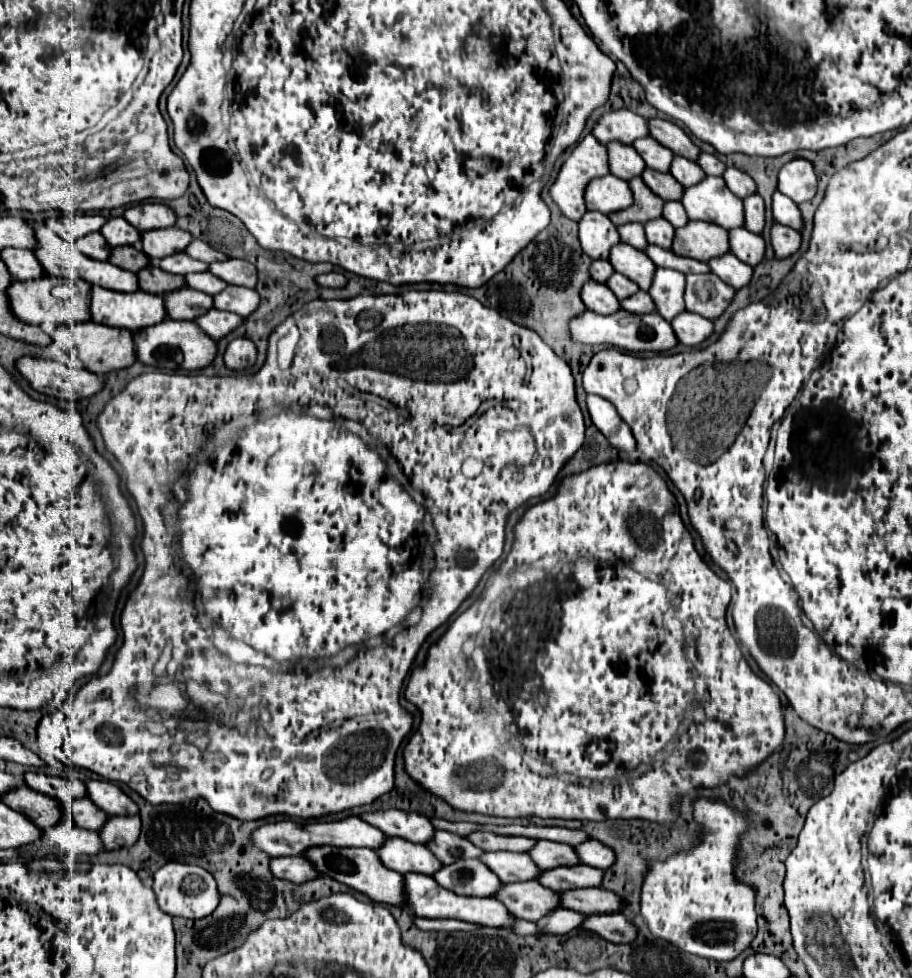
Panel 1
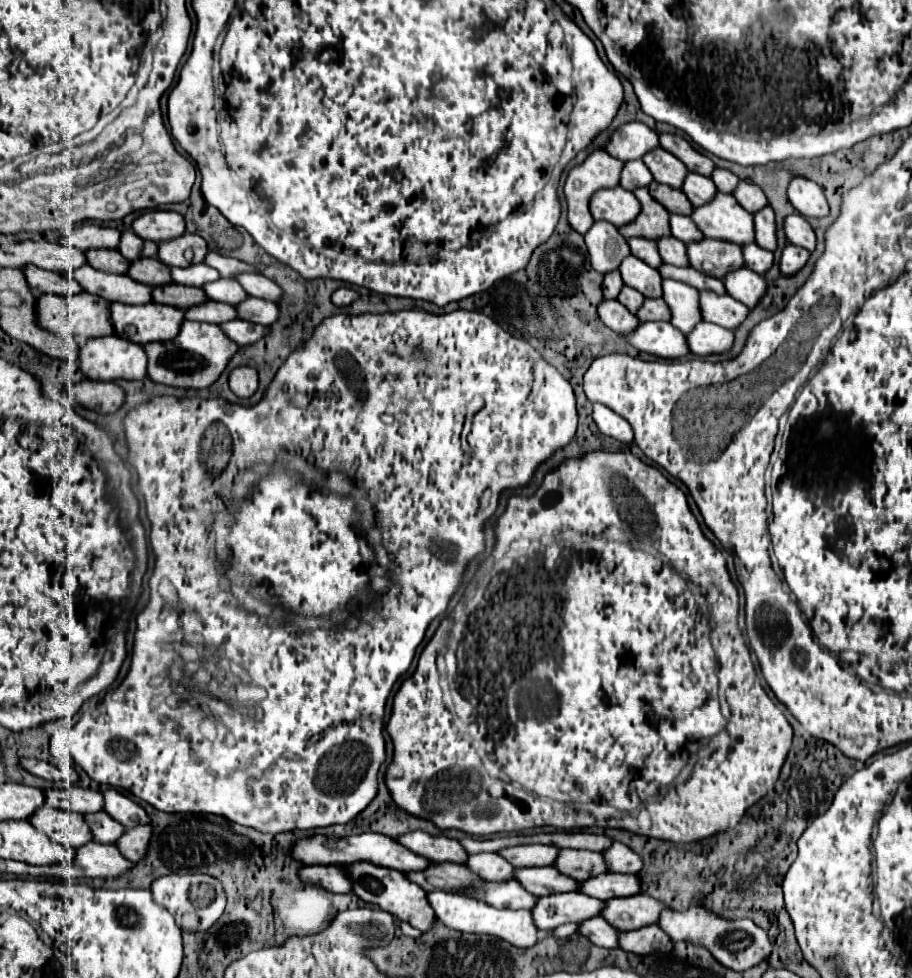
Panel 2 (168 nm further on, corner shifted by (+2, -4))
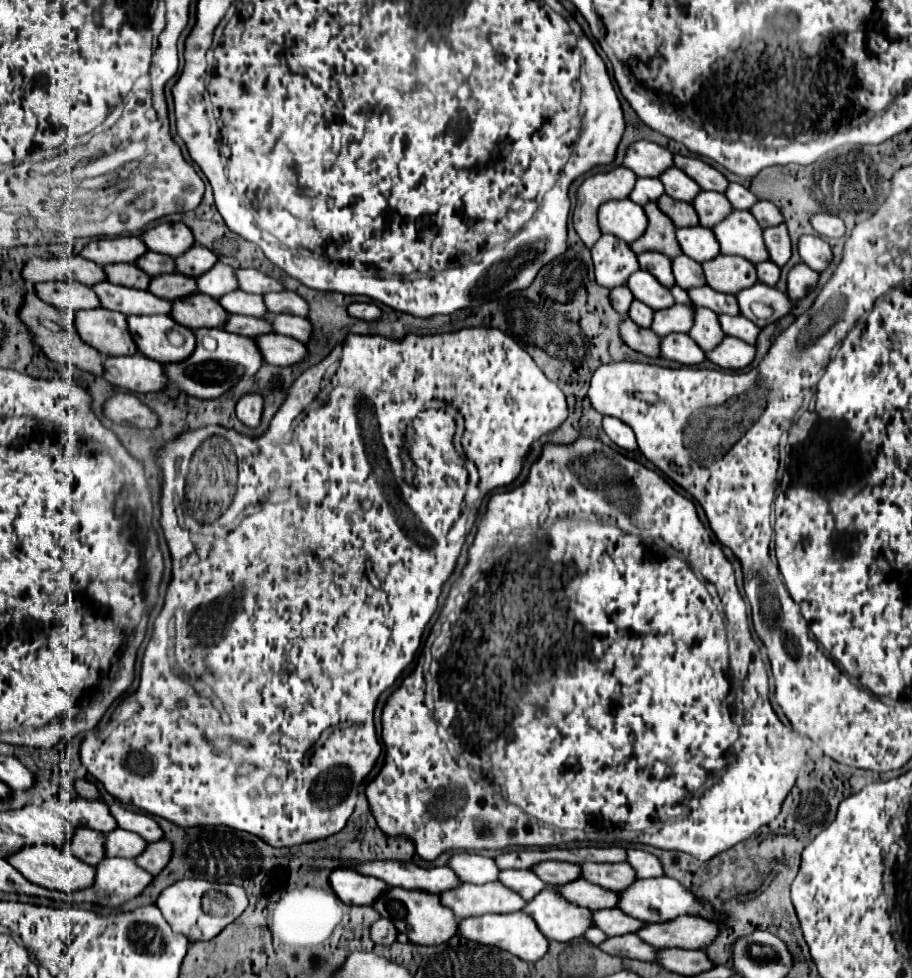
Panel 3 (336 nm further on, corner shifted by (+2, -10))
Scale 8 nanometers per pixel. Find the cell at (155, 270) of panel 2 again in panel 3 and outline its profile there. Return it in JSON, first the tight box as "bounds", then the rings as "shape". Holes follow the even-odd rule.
{"bounds":[148,272,196,300],"shape":[[[180,272],[174,274],[162,274],[162,276],[154,276],[148,288],[152,294],[166,298],[166,300],[178,300],[184,298],[188,294],[196,294],[196,278],[188,278]]]}

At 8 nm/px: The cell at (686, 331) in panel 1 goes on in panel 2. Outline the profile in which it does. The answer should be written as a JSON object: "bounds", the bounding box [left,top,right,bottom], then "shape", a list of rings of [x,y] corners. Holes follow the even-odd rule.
{"bounds":[686,322,734,356],"shape":[[[698,322],[696,328],[686,336],[688,348],[696,356],[722,354],[732,346],[732,340],[734,340],[732,330],[726,330],[710,322]]]}

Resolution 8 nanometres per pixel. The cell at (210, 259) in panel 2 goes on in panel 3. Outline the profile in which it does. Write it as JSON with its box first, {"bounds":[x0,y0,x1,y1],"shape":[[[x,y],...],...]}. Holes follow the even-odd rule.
{"bounds":[236,268,286,294],"shape":[[[254,268],[236,270],[236,276],[238,276],[240,290],[244,290],[244,292],[268,294],[268,292],[282,292],[282,290],[286,290],[276,278],[270,278],[270,276],[266,276],[264,272],[254,270]]]}

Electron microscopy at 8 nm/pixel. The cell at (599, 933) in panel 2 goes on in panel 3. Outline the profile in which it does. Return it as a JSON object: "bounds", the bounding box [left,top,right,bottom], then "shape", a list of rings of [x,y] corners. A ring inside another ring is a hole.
{"bounds":[600,934,658,962],"shape":[[[636,934],[608,938],[600,948],[612,956],[632,958],[640,962],[656,962],[656,950],[658,950],[650,944],[644,944],[644,940],[640,940]]]}

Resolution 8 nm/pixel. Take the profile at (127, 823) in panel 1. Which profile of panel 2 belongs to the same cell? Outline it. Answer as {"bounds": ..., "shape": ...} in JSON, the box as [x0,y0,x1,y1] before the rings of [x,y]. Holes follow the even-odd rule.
{"bounds":[116,826,152,862],"shape":[[[150,826],[126,828],[122,838],[116,840],[116,848],[120,850],[120,854],[126,860],[138,862],[146,854],[146,848],[148,848],[148,842],[150,842],[150,834],[152,834]]]}

